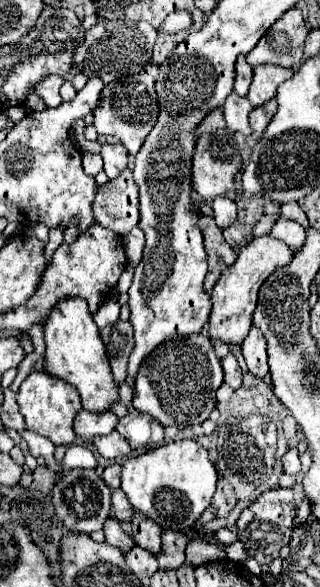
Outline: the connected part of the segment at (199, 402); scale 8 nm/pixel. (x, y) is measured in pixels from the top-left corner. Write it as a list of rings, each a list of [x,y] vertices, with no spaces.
[[[184,336],[180,340],[168,340],[168,344],[160,344],[160,348],[156,348],[156,352],[152,352],[148,360],[144,360],[140,376],[136,378],[132,406],[138,412],[150,414],[162,426],[188,428],[194,424],[202,424],[216,406],[216,390],[220,388],[222,378],[224,378],[222,364],[214,354],[214,346],[208,340],[208,336]]]

